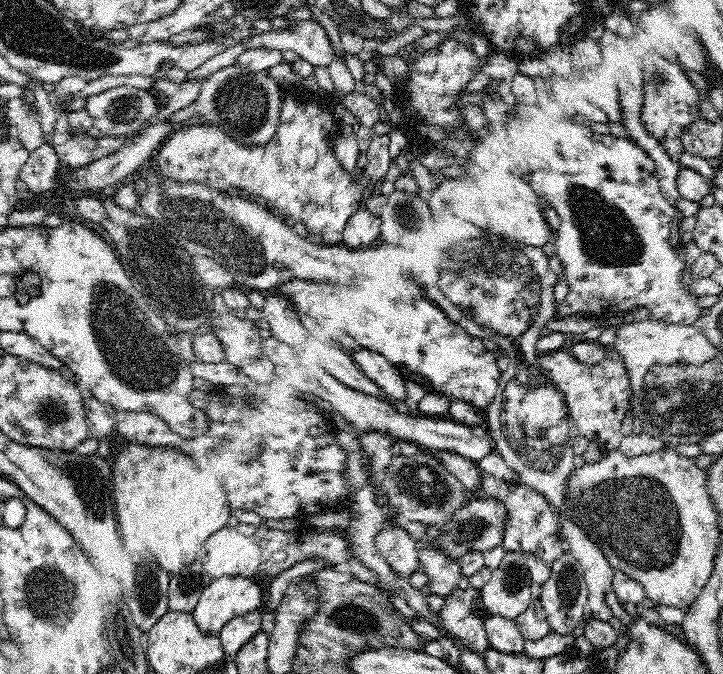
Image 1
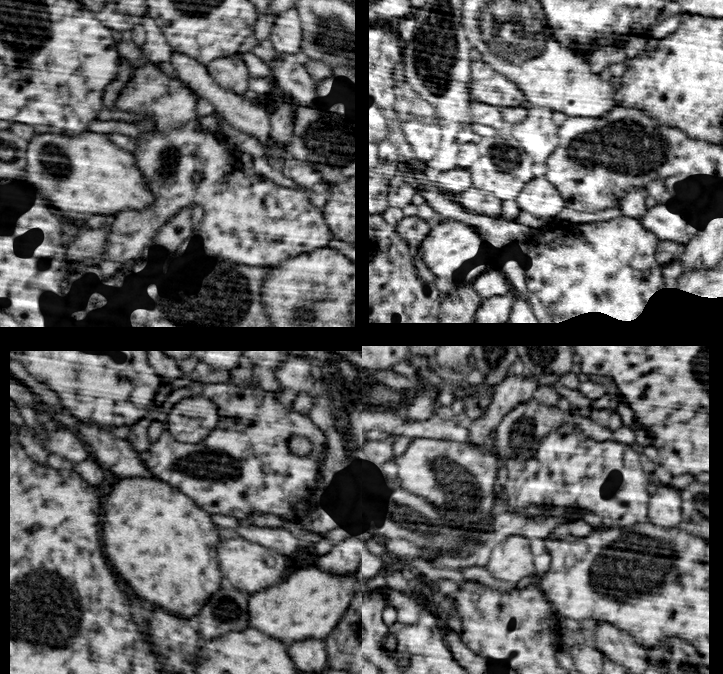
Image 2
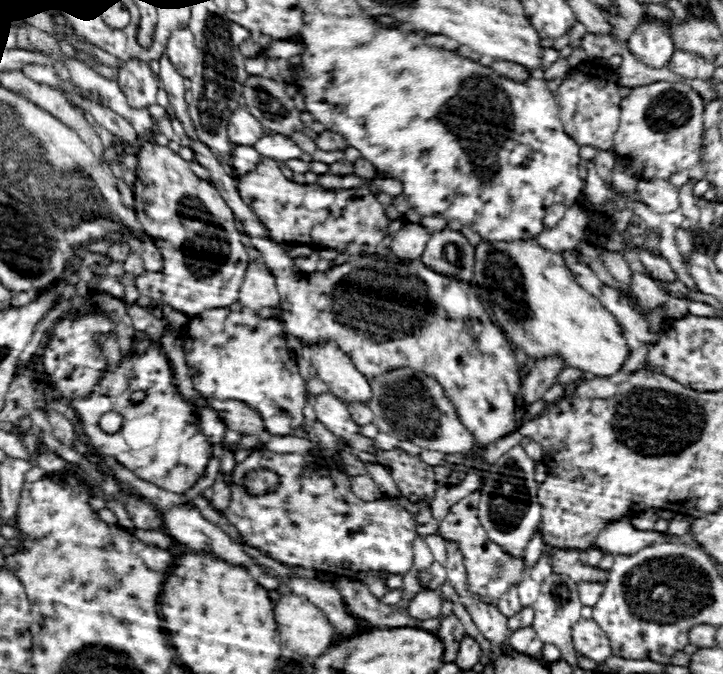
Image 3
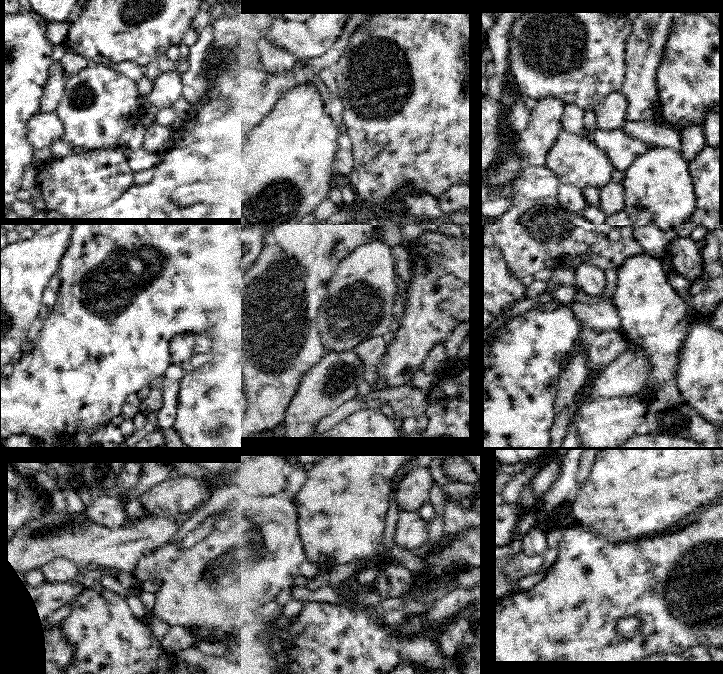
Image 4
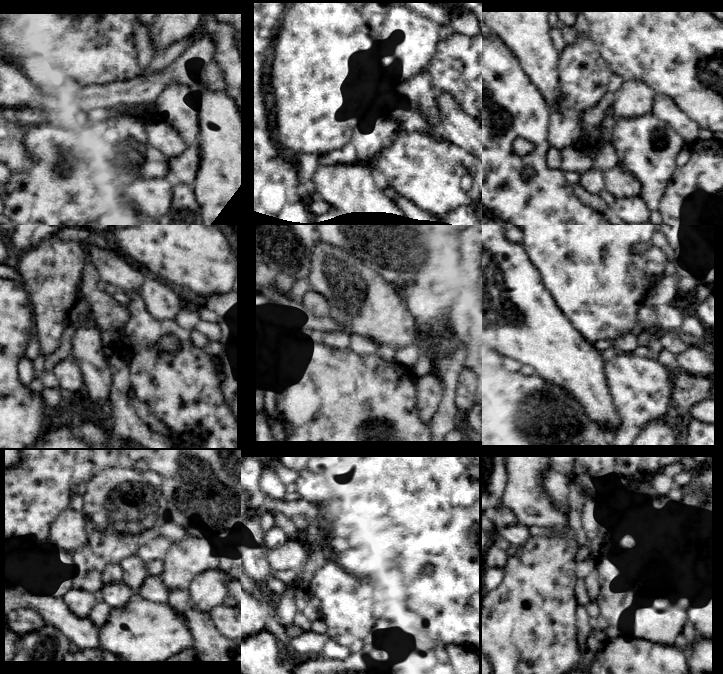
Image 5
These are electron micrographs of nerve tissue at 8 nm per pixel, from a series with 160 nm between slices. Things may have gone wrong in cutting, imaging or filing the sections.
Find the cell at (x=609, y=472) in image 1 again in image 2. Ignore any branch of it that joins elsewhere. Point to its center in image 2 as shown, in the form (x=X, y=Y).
(x=710, y=63)

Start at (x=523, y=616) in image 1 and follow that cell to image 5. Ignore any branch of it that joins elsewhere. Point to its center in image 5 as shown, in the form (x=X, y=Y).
(x=229, y=621)

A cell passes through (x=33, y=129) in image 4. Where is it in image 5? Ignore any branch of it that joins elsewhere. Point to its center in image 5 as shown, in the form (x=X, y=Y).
(x=634, y=99)

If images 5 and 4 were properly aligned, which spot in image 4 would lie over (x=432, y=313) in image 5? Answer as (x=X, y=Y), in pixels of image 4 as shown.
(x=328, y=233)

